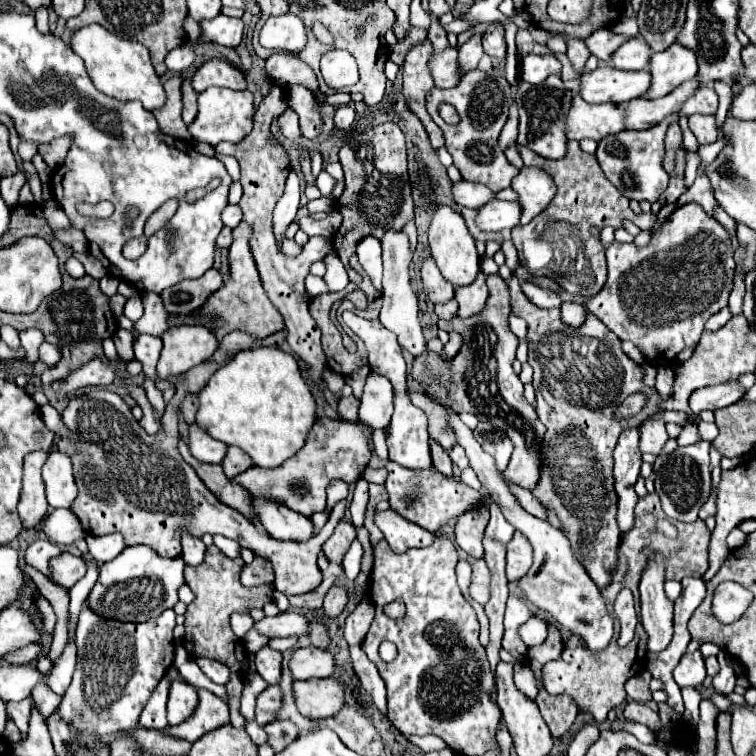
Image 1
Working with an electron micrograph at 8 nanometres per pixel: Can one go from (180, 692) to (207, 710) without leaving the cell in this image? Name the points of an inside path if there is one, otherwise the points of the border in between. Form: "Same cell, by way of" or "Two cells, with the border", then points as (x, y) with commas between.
Two cells, with the border (169, 726), (182, 724), (193, 715), (199, 703), (197, 689)

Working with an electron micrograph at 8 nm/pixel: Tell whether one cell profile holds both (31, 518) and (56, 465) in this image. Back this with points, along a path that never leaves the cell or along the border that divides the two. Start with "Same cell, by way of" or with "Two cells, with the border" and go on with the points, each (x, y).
Two cells, with the border (48, 453), (47, 461), (45, 462), (45, 465), (42, 469), (42, 477), (46, 488), (47, 502), (49, 503), (51, 510)

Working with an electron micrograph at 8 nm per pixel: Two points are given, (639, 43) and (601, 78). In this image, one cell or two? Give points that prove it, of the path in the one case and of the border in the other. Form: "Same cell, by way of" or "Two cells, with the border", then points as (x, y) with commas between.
Two cells, with the border (608, 63), (609, 66), (612, 66), (613, 68), (618, 68), (619, 70), (648, 70)

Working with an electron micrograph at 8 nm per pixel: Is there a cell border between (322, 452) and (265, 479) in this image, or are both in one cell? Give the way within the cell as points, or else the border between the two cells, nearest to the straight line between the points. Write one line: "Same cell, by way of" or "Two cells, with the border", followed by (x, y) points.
Same cell, by way of (294, 468)

